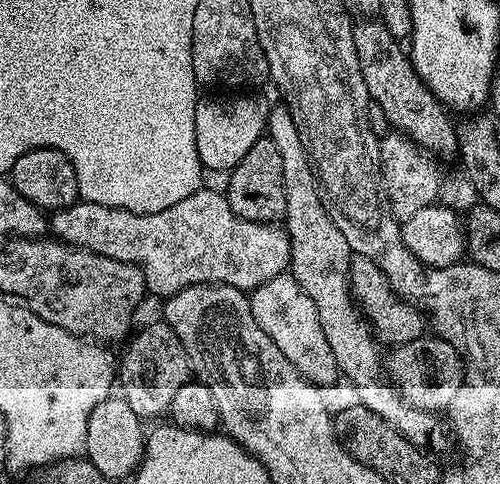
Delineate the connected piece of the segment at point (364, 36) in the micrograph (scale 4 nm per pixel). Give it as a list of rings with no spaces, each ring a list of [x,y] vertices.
[[[379,19],[357,20],[352,30],[354,31],[354,51],[358,51],[358,67],[362,67],[362,79],[368,88],[369,98],[382,107],[389,126],[433,155],[439,155],[441,158],[452,156],[455,158],[460,152],[460,144],[456,138],[456,125],[447,117],[449,114],[445,106],[440,104],[439,99],[428,90],[426,83],[414,71],[411,56],[406,52],[405,46],[403,49],[400,46],[403,44],[397,37],[390,35],[390,31],[386,31],[383,21]]]

